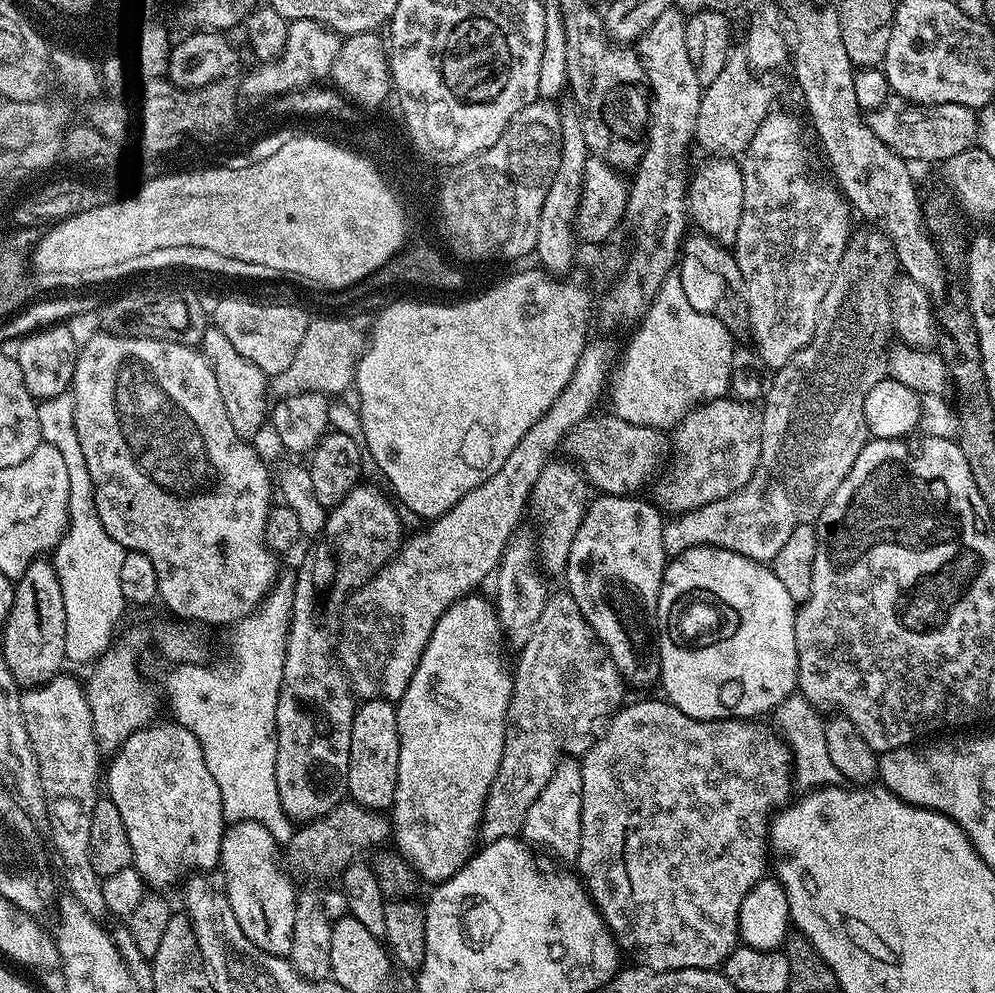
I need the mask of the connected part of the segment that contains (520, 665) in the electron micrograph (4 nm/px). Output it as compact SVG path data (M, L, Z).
M567 590L553 591L549 595L538 622L534 622L530 638L524 647L519 649L518 656L520 661L514 664L512 701L508 707L502 762L488 791L484 813L480 819L479 835L488 842L507 836L516 838L523 833L526 812L530 810L530 806L534 806L538 794L542 794L546 782L550 782L556 765L567 753L564 751L574 747L579 736L586 735L600 719L603 721L609 714L615 713L618 706L623 705L626 700L626 685L620 676L618 666L614 666L604 643L594 634L582 610L578 610L578 602L574 602Z

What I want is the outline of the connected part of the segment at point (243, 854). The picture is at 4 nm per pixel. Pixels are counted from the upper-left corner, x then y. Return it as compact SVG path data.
M242 822L225 831L219 867L224 868L225 884L222 888L234 910L234 918L238 918L238 926L242 926L242 934L246 934L254 946L275 956L287 957L294 942L298 888L292 885L293 877L286 871L281 857L280 860L276 857L279 852L281 855L281 845L277 844L274 834L270 834L266 826L258 822Z

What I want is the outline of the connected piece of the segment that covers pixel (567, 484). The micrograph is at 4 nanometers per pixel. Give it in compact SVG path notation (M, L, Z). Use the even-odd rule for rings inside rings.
M553 458L538 474L538 482L534 482L530 497L530 512L536 515L540 523L538 536L538 564L541 569L556 574L563 573L568 566L570 546L574 542L574 534L578 534L578 526L586 514L590 503L590 485L588 477L580 471L575 463L564 458Z

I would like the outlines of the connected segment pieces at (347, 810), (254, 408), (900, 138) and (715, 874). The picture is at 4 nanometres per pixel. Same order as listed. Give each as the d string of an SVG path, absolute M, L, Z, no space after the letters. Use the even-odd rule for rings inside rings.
M345 798L338 806L334 806L334 810L316 820L307 821L293 831L292 841L286 845L286 864L297 877L305 876L308 880L328 880L331 876L336 878L359 857L356 856L359 852L383 845L380 843L384 839L387 841L391 834L391 819L383 811L363 808L355 800Z
M208 327L202 339L202 351L212 362L214 378L218 382L218 394L222 394L230 426L234 426L237 436L252 438L270 416L269 377L262 370L258 370L254 362L242 358L242 354L238 354L238 350L230 346L230 338L226 338L226 334L222 334L218 327Z
M892 94L883 106L867 117L867 121L885 146L897 152L903 160L943 162L977 143L976 116L973 109L961 104L914 104Z
M667 699L660 700L640 700L637 704L631 702L625 703L607 721L608 729L601 734L596 740L596 745L589 750L585 756L582 756L580 773L582 774L582 834L580 835L580 853L577 854L574 864L578 866L579 875L582 877L582 883L588 890L588 895L600 910L605 924L616 937L617 944L620 945L621 953L633 956L635 963L641 968L653 968L656 972L673 972L674 970L682 970L683 968L710 968L719 969L723 965L726 957L738 947L738 937L740 934L740 907L742 906L742 898L746 898L746 894L750 894L750 890L758 881L765 879L767 870L770 868L770 845L768 843L768 825L773 815L785 807L793 799L794 793L794 769L792 751L783 739L773 729L767 728L764 722L757 722L752 718L729 718L726 720L695 720L686 714L682 714L682 710L678 710L669 704Z

